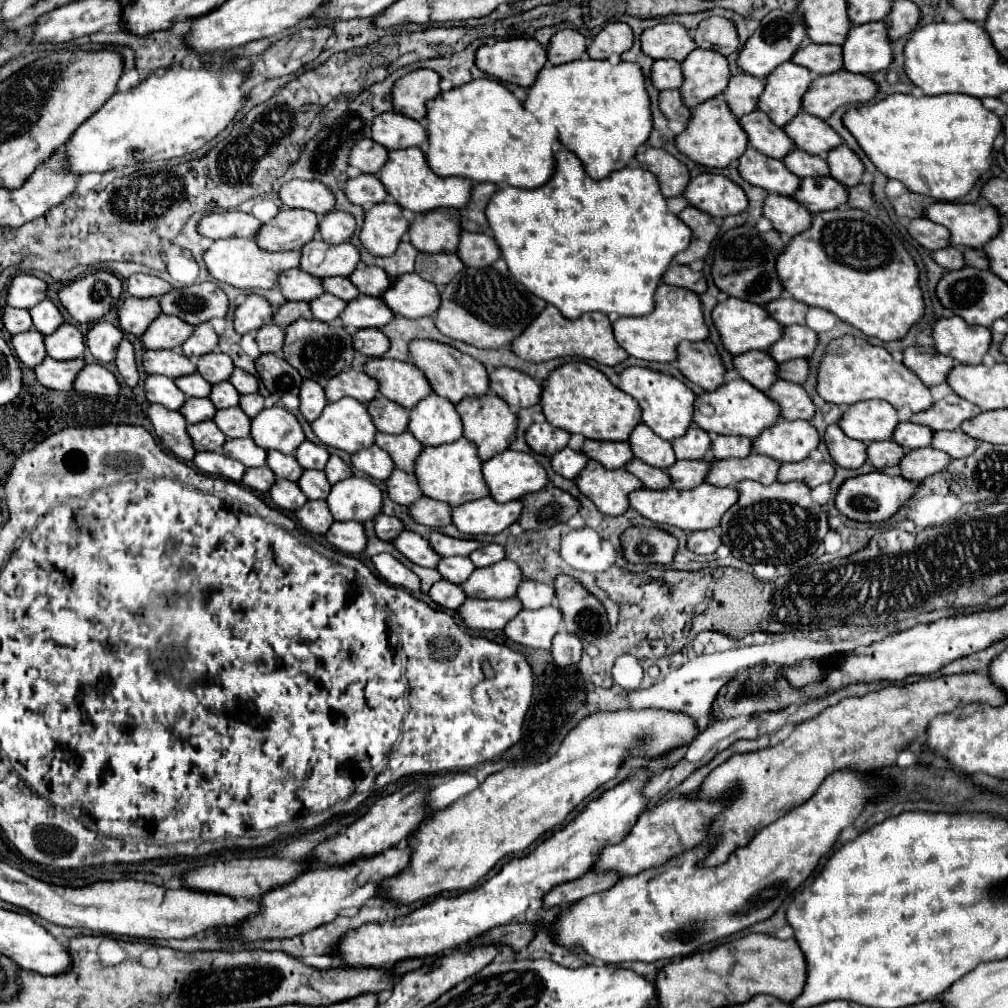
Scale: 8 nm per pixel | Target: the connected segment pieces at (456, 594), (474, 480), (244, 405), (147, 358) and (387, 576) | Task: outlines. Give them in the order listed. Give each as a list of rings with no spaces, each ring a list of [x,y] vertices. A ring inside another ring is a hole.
[[[444,579],[434,583],[430,587],[428,595],[434,603],[438,603],[440,607],[446,607],[446,609],[458,609],[466,601],[464,591],[458,585],[452,585],[450,581],[444,581]]]
[[[462,437],[454,443],[424,447],[416,457],[414,477],[418,479],[422,495],[436,501],[444,501],[450,507],[458,507],[462,503],[482,499],[488,495],[488,489],[484,489],[484,479],[480,477],[480,465],[482,461],[476,457],[476,447]]]
[[[254,393],[254,395],[242,395],[238,407],[248,415],[248,417],[256,417],[256,413],[260,413],[260,409],[264,409],[264,399],[262,395]]]
[[[172,349],[146,351],[142,355],[142,365],[148,375],[166,375],[170,379],[178,379],[182,375],[188,375],[190,373],[188,367],[194,367],[194,371],[196,371],[196,365],[192,361],[188,361],[182,353],[172,351]]]
[[[380,553],[380,555],[372,557],[372,565],[380,573],[380,577],[390,585],[404,587],[408,591],[420,589],[420,579],[408,567],[404,567],[396,557],[392,557],[388,553]]]

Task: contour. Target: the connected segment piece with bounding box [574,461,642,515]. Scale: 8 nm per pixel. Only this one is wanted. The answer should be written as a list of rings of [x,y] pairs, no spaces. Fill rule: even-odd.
[[[590,461],[574,479],[582,495],[586,495],[602,513],[620,515],[628,509],[628,493],[642,487],[626,469],[604,469]]]

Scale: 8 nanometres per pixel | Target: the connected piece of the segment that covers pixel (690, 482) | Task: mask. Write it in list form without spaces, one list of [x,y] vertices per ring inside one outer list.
[[[706,459],[676,461],[672,467],[666,469],[666,473],[670,475],[674,489],[694,489],[696,485],[704,483],[708,469],[710,469],[710,463]]]

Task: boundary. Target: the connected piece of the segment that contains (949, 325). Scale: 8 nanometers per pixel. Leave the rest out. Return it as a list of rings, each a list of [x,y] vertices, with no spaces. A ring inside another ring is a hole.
[[[954,315],[948,319],[942,317],[932,325],[932,339],[938,353],[948,355],[962,365],[978,365],[982,363],[992,337],[990,329],[968,325]]]

